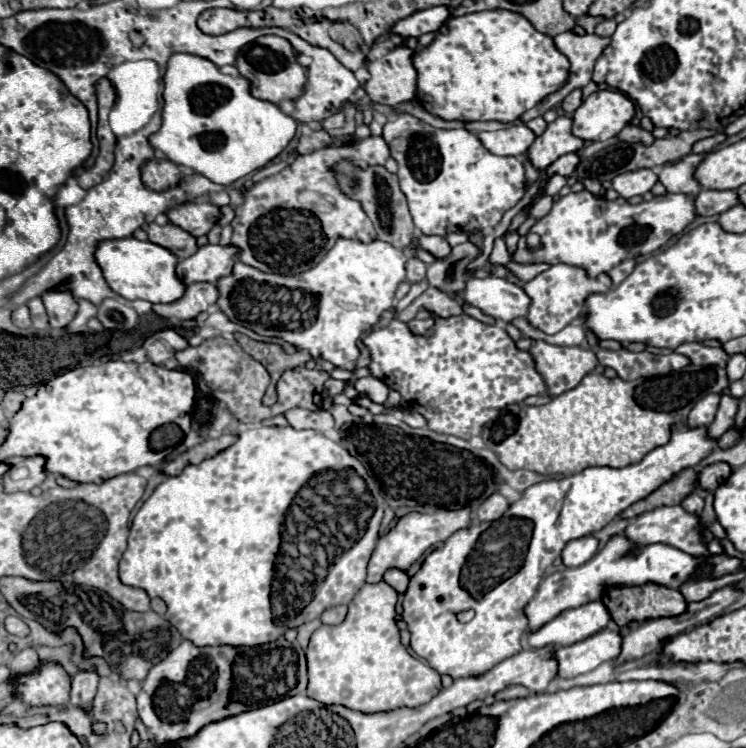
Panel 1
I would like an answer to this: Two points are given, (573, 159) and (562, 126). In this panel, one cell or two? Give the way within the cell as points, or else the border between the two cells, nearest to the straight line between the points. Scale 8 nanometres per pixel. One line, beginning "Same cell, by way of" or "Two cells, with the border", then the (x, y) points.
Two cells, with the border (545, 171), (546, 168), (550, 164), (552, 164), (552, 162), (555, 162), (558, 158), (560, 158), (560, 156), (565, 156), (571, 153), (578, 153)

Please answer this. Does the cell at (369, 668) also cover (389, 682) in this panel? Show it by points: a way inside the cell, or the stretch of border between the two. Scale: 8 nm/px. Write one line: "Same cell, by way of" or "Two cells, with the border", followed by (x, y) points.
Same cell, by way of (377, 680)

